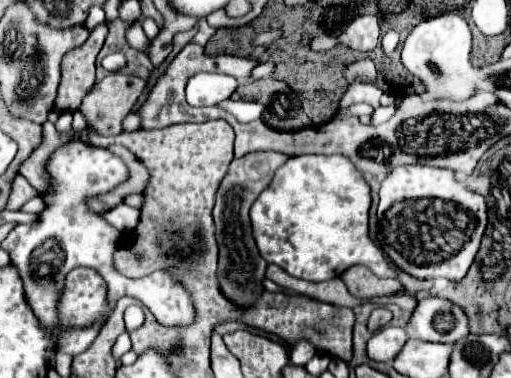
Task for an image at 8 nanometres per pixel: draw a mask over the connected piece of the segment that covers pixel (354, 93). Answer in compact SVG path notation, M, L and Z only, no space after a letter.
M351 81L347 87L347 93L341 99L339 111L351 103L359 103L359 101L367 103L367 93L373 93L373 87L375 87L375 83L371 83L371 81Z

